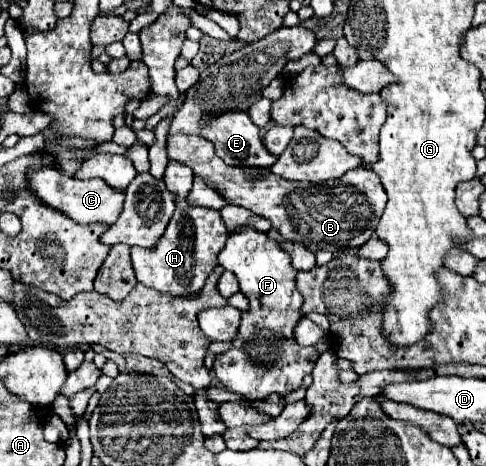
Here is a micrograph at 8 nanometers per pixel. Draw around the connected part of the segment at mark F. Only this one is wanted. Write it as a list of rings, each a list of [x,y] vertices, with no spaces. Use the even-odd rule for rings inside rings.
[[[241,228],[229,234],[225,248],[219,252],[219,264],[237,276],[241,292],[251,304],[251,308],[243,312],[233,348],[217,356],[213,372],[219,384],[249,400],[263,400],[273,392],[283,396],[297,390],[303,378],[311,374],[319,354],[313,346],[303,348],[293,338],[293,330],[301,318],[303,296],[295,288],[297,272],[291,266],[289,254],[265,232]]]

